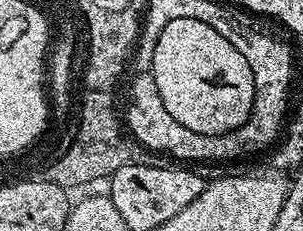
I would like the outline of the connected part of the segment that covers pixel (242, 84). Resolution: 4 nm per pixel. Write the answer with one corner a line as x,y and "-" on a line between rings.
179,17
174,19
174,23
166,23
162,35
158,35
158,47
154,47
150,72
166,110
182,127
198,133
219,134
234,132
248,124
254,103
254,75
250,71
250,63
246,63
242,51
238,51
230,39
218,35
210,23
202,23
202,19
197,17

